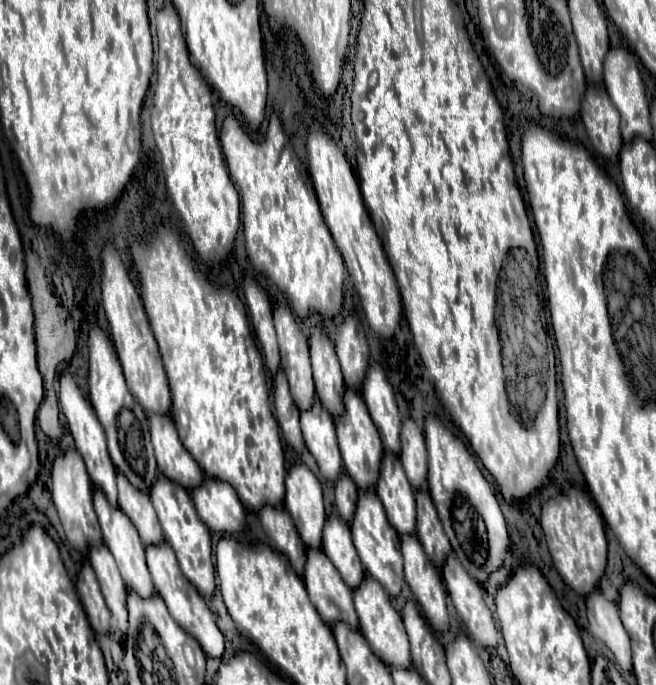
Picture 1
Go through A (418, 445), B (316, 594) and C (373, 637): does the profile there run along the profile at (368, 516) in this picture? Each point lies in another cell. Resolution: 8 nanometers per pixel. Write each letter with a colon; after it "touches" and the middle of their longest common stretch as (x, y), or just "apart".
A: apart
B: apart
C: touches (379, 583)

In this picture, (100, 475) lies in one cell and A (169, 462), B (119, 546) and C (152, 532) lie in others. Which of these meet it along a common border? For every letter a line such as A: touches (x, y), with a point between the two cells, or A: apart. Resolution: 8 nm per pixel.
A: apart
B: touches (106, 497)
C: touches (116, 490)

